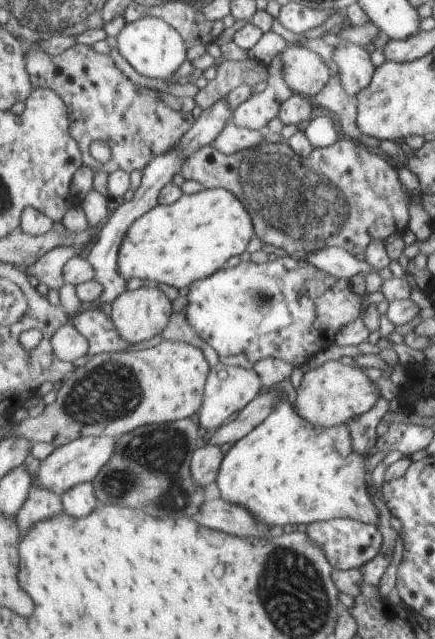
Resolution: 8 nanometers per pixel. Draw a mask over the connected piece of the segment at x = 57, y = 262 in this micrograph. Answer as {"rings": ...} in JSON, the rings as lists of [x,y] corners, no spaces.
{"rings":[[[63,245],[48,252],[39,263],[26,270],[36,282],[47,284],[49,289],[61,290],[66,283],[65,267],[81,252],[81,247]]]}

